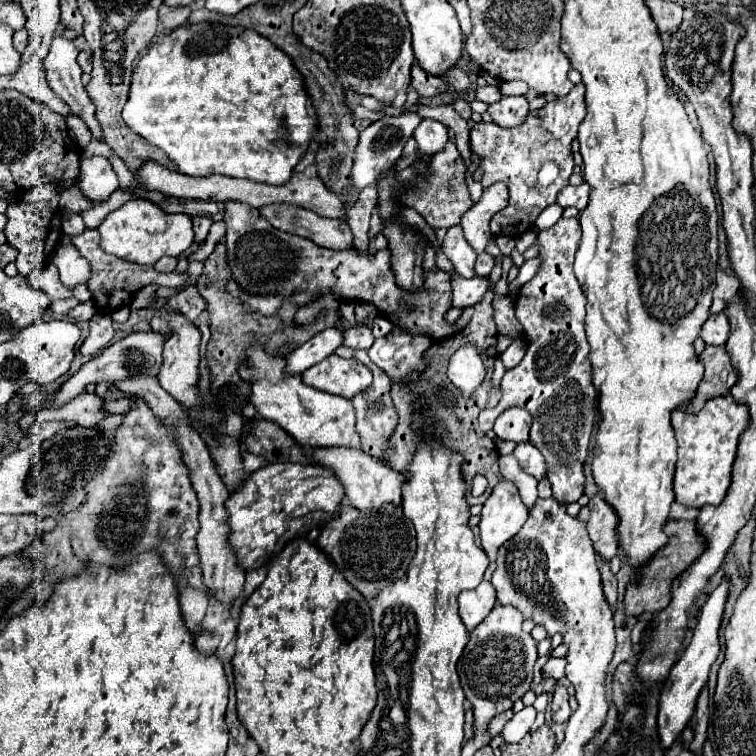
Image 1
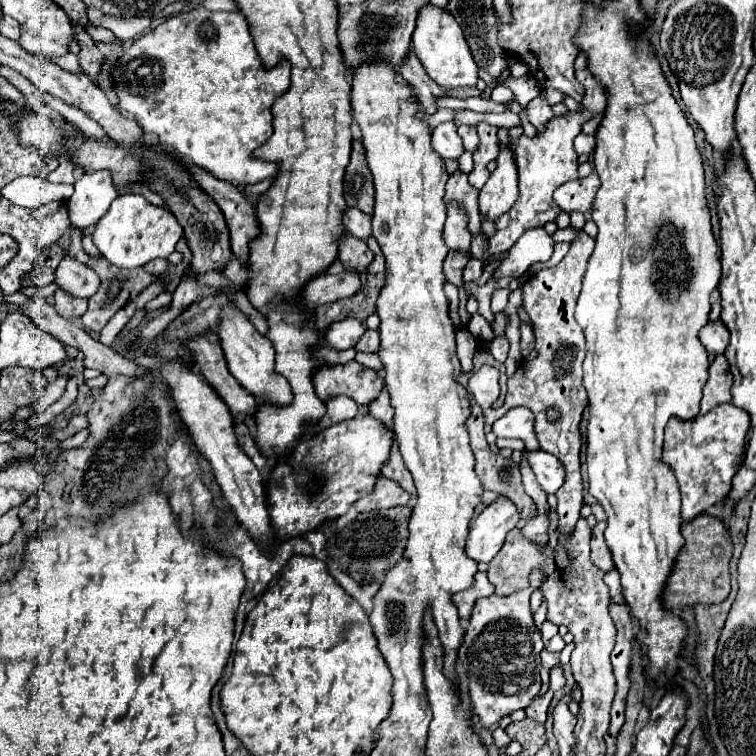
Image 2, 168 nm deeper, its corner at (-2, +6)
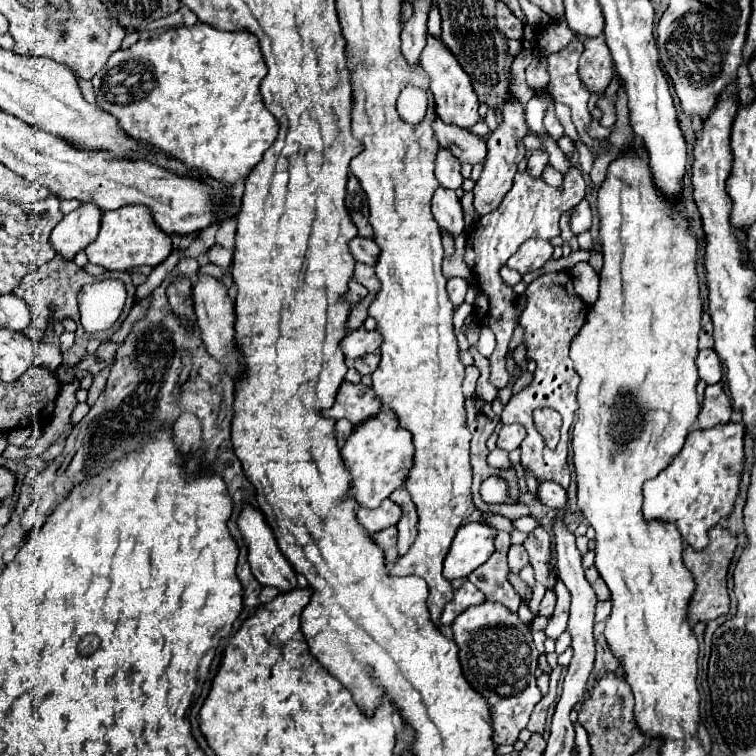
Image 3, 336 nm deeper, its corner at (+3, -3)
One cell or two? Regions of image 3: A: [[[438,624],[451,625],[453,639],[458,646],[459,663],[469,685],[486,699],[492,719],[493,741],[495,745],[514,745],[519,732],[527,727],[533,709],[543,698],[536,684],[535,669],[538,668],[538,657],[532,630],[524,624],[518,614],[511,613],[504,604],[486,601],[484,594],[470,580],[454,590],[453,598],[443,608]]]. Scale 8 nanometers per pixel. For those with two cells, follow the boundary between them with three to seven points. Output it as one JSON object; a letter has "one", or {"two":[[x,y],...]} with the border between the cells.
{"A":{"two":[[485,601],[469,606],[451,624]]}}

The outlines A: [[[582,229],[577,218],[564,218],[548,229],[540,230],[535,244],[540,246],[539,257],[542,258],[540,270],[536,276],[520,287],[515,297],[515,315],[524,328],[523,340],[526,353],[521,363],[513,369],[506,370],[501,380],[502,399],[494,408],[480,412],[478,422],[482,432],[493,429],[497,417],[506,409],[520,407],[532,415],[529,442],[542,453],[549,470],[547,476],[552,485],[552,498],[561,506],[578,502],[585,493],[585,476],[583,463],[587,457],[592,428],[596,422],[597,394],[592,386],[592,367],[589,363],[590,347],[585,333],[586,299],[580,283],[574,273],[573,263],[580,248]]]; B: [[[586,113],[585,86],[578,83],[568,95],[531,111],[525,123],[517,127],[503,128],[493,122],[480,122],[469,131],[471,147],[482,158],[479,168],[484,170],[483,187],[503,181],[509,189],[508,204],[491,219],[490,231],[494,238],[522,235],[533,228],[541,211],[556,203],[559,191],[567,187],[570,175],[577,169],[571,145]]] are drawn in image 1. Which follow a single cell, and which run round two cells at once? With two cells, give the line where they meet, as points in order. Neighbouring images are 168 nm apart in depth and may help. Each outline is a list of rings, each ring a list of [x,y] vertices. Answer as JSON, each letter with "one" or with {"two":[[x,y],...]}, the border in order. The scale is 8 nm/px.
{"A":"one","B":"one"}

